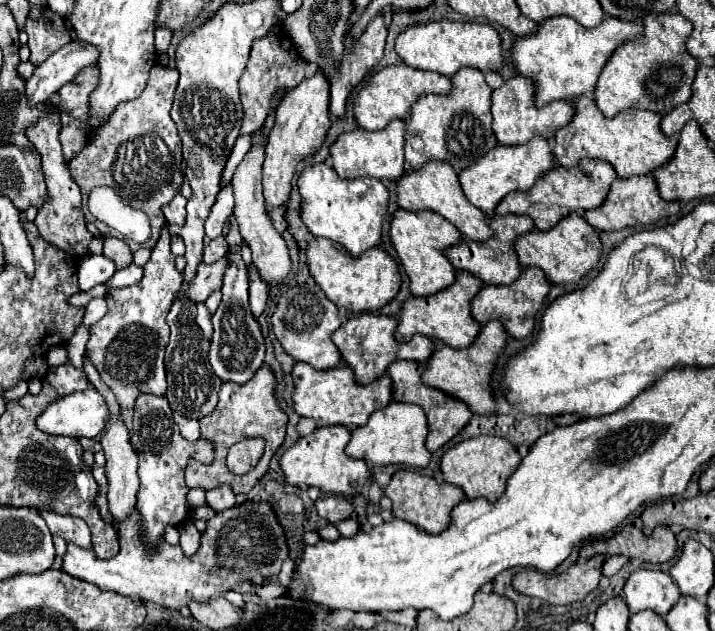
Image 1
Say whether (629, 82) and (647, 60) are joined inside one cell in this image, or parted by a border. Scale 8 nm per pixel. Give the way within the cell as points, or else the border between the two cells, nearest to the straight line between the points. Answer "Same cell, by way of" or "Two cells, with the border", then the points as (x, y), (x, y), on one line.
Same cell, by way of (640, 73)

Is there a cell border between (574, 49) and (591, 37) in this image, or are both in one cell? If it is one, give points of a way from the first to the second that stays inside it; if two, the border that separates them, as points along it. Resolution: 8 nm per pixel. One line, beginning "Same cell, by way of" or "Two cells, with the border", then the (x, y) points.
Same cell, by way of (583, 47)

